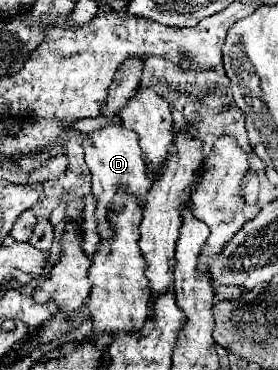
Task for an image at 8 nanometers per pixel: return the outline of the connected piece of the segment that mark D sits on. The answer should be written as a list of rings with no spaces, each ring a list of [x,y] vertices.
[[[119,124],[107,126],[107,128],[99,130],[99,132],[85,134],[83,148],[85,148],[85,162],[87,162],[87,166],[91,170],[91,176],[93,176],[93,182],[91,182],[93,196],[97,198],[97,208],[95,208],[97,230],[99,230],[101,238],[113,240],[115,230],[109,224],[107,216],[111,212],[115,192],[121,190],[121,192],[137,198],[137,204],[143,208],[153,180],[147,174],[147,166],[145,166],[141,148],[139,148],[139,138],[137,138],[137,134],[133,134],[133,130],[127,130],[127,128],[119,126]]]

